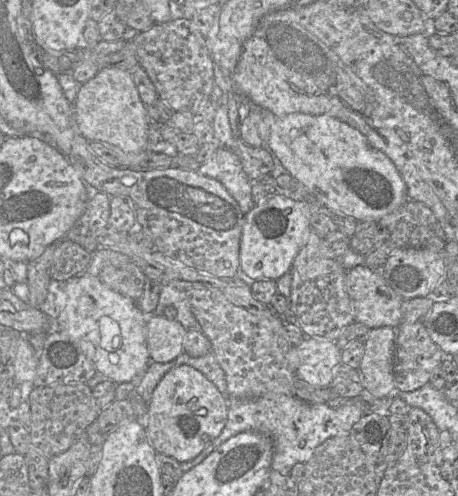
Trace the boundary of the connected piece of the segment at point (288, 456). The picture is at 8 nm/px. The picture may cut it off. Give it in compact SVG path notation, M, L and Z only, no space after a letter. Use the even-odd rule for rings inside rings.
M266 394L259 398L230 399L228 417L221 434L209 446L218 446L238 433L246 431L267 435L273 443L274 454L271 469L290 476L296 463L308 462L315 449L329 438L349 435L353 425L365 414L372 412L362 399L350 399L341 407L333 408L327 403L308 403L296 396Z

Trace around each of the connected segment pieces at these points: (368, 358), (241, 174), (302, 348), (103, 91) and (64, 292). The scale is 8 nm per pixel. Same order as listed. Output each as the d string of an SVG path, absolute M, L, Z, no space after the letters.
M396 328L370 329L364 343L364 354L358 368L364 389L375 399L390 398L396 391L393 359Z
M219 147L209 160L197 167L196 171L220 181L237 201L243 213L248 213L255 205L251 191L252 181L234 150Z
M307 336L297 346L291 347L291 366L296 377L313 387L330 387L341 363L341 349L333 340Z
M104 67L92 79L80 84L73 105L73 117L80 135L88 141L115 146L126 153L148 151L149 124L146 106L139 97L129 71Z
M83 274L67 280L52 280L46 300L38 308L52 320L49 331L67 334L80 345L96 370L116 384L129 382L142 375L151 363L146 336L147 315L137 302L106 286L97 276Z

